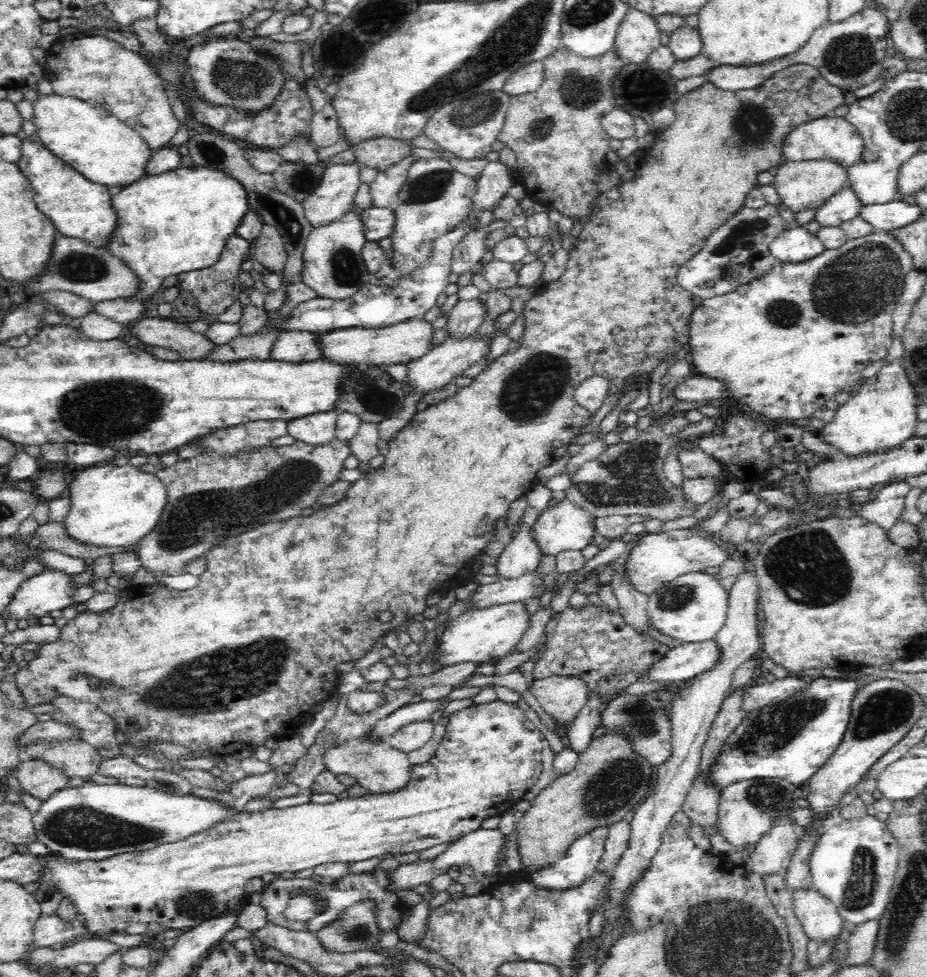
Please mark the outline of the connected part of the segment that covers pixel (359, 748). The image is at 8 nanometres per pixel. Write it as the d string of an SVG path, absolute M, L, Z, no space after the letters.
M372 728L365 730L360 736L344 739L340 744L328 747L323 756L323 763L325 768L334 774L349 774L356 783L368 789L368 793L400 788L408 780L411 768L407 752L392 746L384 735L374 737Z

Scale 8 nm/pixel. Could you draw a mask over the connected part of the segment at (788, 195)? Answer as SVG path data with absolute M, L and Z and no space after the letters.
M834 158L803 160L802 162L786 161L774 171L774 185L780 192L780 200L789 209L798 213L804 209L820 208L849 182L848 165Z

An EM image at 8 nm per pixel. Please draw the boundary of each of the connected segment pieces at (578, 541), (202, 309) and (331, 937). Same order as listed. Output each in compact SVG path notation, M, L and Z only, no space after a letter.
M566 496L565 499L558 500L554 506L546 507L534 528L534 533L536 533L536 539L540 541L544 554L556 556L565 551L584 550L597 535L598 527L596 527L596 517L592 516L590 511Z
M234 234L228 238L220 258L212 266L177 274L174 288L180 290L179 292L188 292L196 300L196 312L201 316L220 316L232 306L232 302L240 299L242 285L239 275L243 272L240 266L249 260L252 250L253 243L251 241Z
M358 904L342 914L332 926L317 931L322 943L328 949L338 952L372 949L372 944L380 938L375 918L370 912L371 904Z

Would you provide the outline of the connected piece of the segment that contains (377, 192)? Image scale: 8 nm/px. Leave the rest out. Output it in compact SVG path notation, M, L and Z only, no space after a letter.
M406 156L397 163L387 166L386 169L378 171L374 181L370 184L374 207L393 206L394 198L408 180L408 172L412 164L418 159L415 156Z

